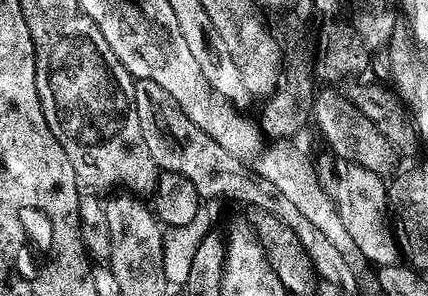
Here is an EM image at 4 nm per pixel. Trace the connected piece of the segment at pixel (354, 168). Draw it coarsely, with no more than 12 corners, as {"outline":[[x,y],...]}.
{"outline":[[338,162],[331,198],[365,261],[398,262],[387,187]]}

